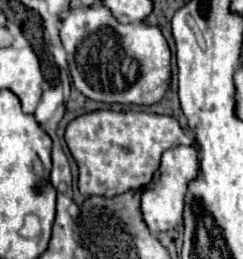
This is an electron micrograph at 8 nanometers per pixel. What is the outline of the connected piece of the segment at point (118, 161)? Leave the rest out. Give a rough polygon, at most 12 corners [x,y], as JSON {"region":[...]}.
{"region":[[95,110],[65,142],[79,192],[149,184],[165,150],[197,148],[171,116]]}

